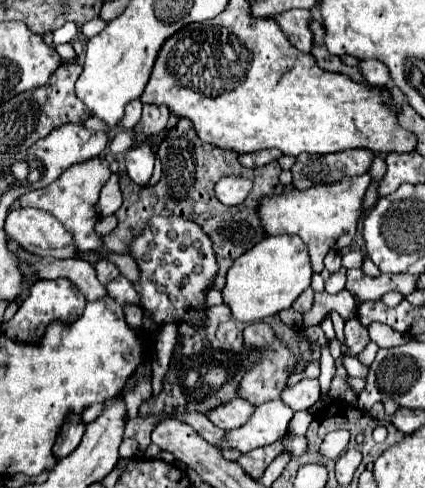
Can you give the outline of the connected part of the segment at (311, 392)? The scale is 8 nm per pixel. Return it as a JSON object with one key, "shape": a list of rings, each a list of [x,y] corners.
{"shape":[[[300,380],[294,386],[286,386],[286,390],[282,392],[280,398],[294,412],[306,410],[320,400],[320,384],[318,384],[318,380]]]}

